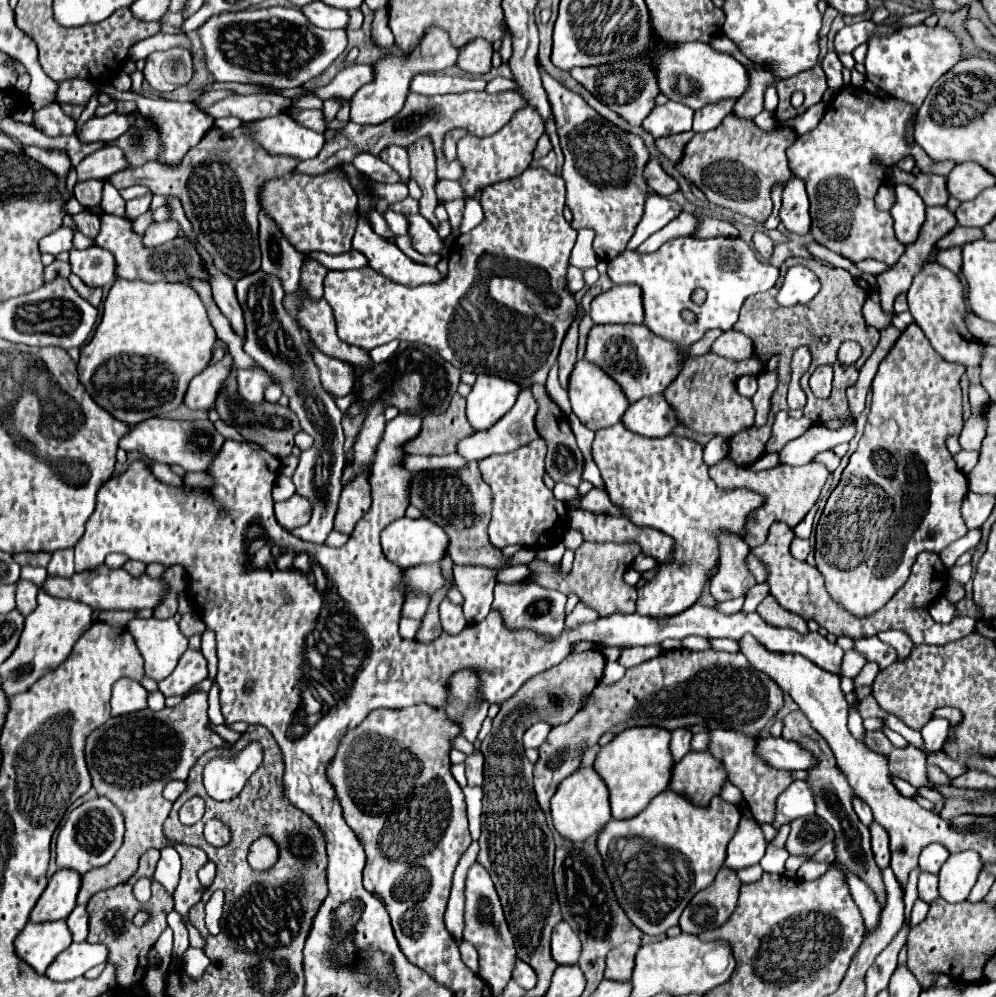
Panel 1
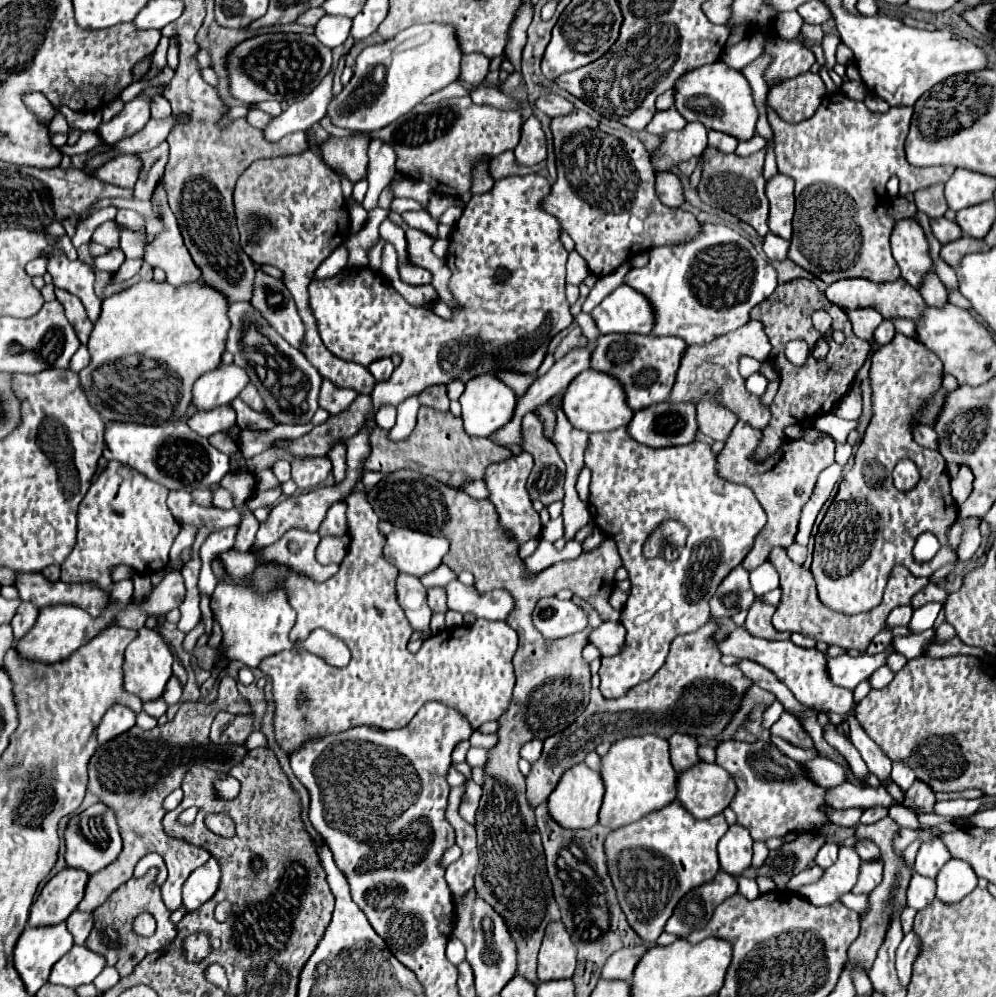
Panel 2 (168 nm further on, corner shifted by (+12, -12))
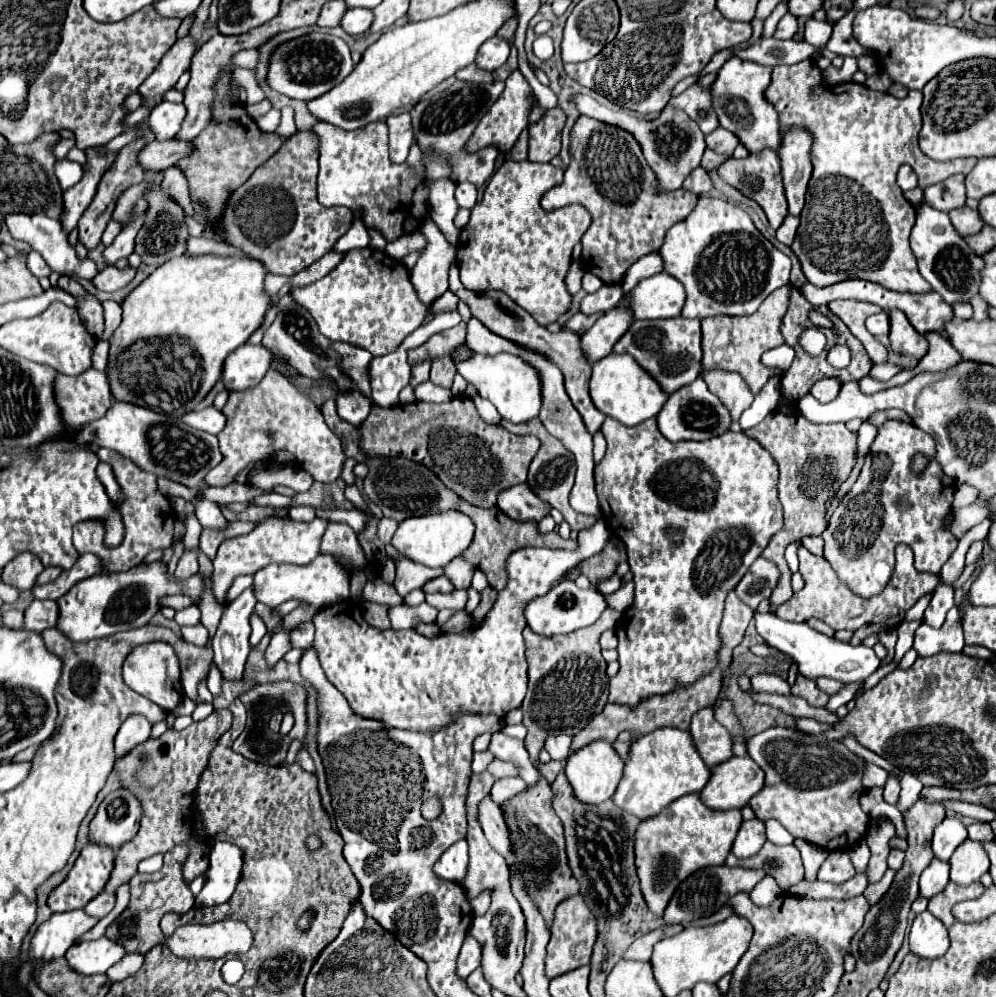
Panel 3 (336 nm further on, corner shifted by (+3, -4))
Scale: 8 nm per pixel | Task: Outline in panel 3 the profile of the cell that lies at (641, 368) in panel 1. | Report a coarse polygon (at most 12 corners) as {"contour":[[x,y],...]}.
{"contour":[[634,320],[614,344],[666,394],[700,374],[700,320]]}

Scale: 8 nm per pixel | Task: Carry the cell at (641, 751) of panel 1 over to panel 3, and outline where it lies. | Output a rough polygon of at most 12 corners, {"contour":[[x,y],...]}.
{"contour":[[690,734],[632,740],[612,800],[646,820],[700,792],[710,768]]}

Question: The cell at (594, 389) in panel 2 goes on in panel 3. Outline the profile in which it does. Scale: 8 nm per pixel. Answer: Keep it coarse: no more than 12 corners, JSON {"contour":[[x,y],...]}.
{"contour":[[632,356],[592,366],[590,398],[604,416],[634,426],[668,394]]}

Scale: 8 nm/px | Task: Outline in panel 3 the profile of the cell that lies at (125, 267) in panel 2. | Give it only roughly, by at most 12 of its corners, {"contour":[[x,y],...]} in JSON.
{"contour":[[108,266],[98,272],[94,286],[104,292],[124,288],[136,268]]}

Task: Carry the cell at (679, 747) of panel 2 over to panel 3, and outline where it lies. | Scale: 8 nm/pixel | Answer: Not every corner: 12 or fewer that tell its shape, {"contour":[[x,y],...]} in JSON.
{"contour":[[712,708],[692,716],[690,736],[710,768],[732,756]]}

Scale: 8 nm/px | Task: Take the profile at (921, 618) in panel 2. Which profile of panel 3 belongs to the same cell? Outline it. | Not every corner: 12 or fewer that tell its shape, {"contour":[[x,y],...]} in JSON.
{"contour":[[754,612],[764,642],[790,654],[810,680],[862,682],[880,666],[852,646]]}

